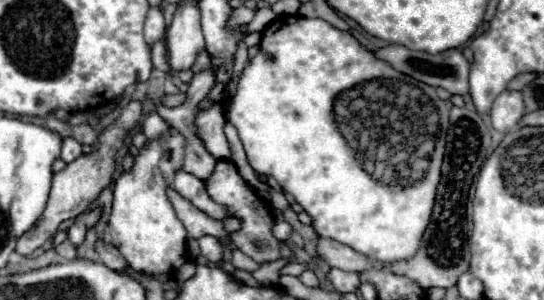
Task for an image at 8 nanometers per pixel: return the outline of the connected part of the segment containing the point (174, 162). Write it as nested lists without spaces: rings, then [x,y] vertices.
[[[170,126],[168,134],[150,138],[138,150],[134,166],[114,182],[113,204],[108,222],[110,242],[122,252],[134,270],[150,270],[152,274],[174,274],[186,260],[186,230],[176,218],[168,188],[172,188],[174,174],[184,164],[184,136]]]

